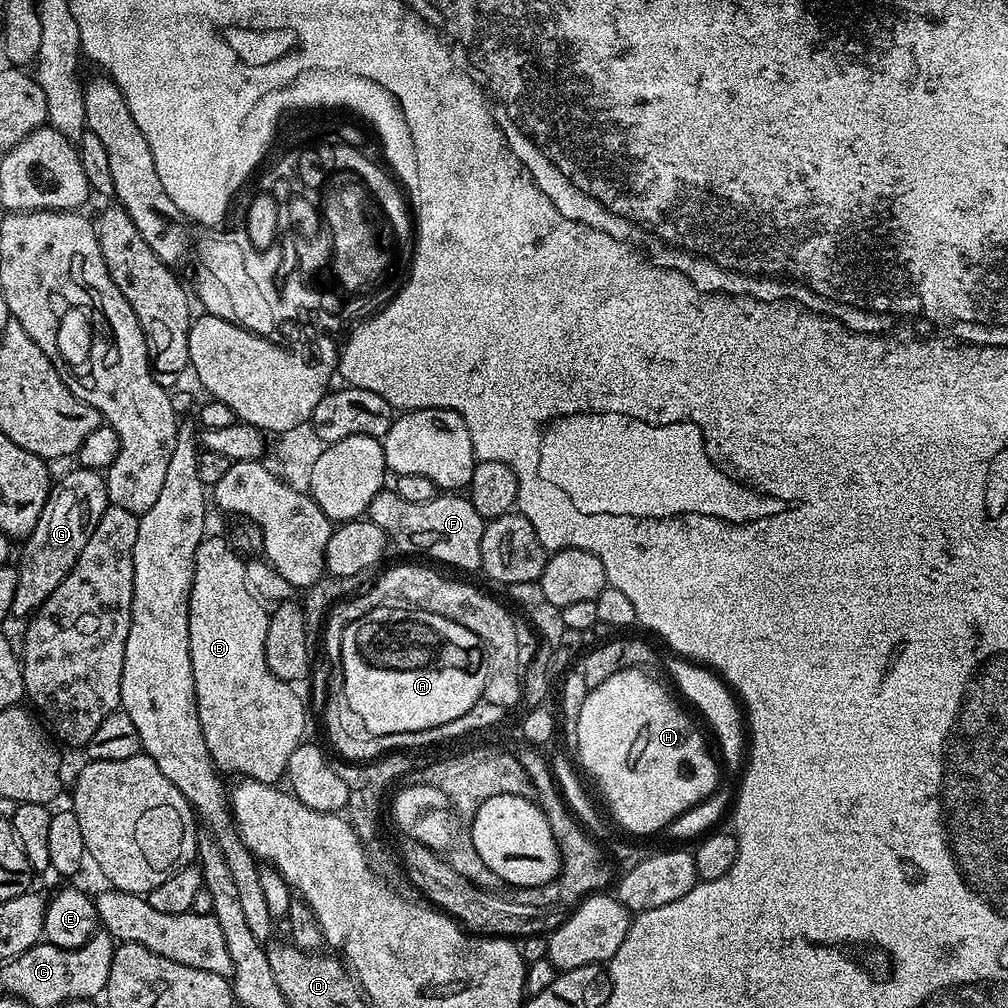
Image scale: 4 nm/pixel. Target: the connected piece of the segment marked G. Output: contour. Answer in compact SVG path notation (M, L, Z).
M73 466L61 480L53 483L49 493L46 506L42 506L42 514L34 526L34 530L26 537L23 537L24 549L20 552L20 564L15 565L17 586L14 590L14 602L12 603L11 615L31 617L62 586L62 578L70 574L74 562L78 562L78 554L82 554L90 534L94 534L94 526L102 518L102 514L110 507L108 502L108 481L104 472L95 472L93 468L82 468Z

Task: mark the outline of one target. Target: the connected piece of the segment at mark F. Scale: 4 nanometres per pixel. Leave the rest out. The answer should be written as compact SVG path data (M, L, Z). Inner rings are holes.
M382 490L370 502L366 513L374 526L388 535L389 541L404 552L417 552L417 557L440 564L453 564L456 568L480 568L482 534L485 520L474 510L471 500L464 494L437 494L430 502L406 502L395 490Z

